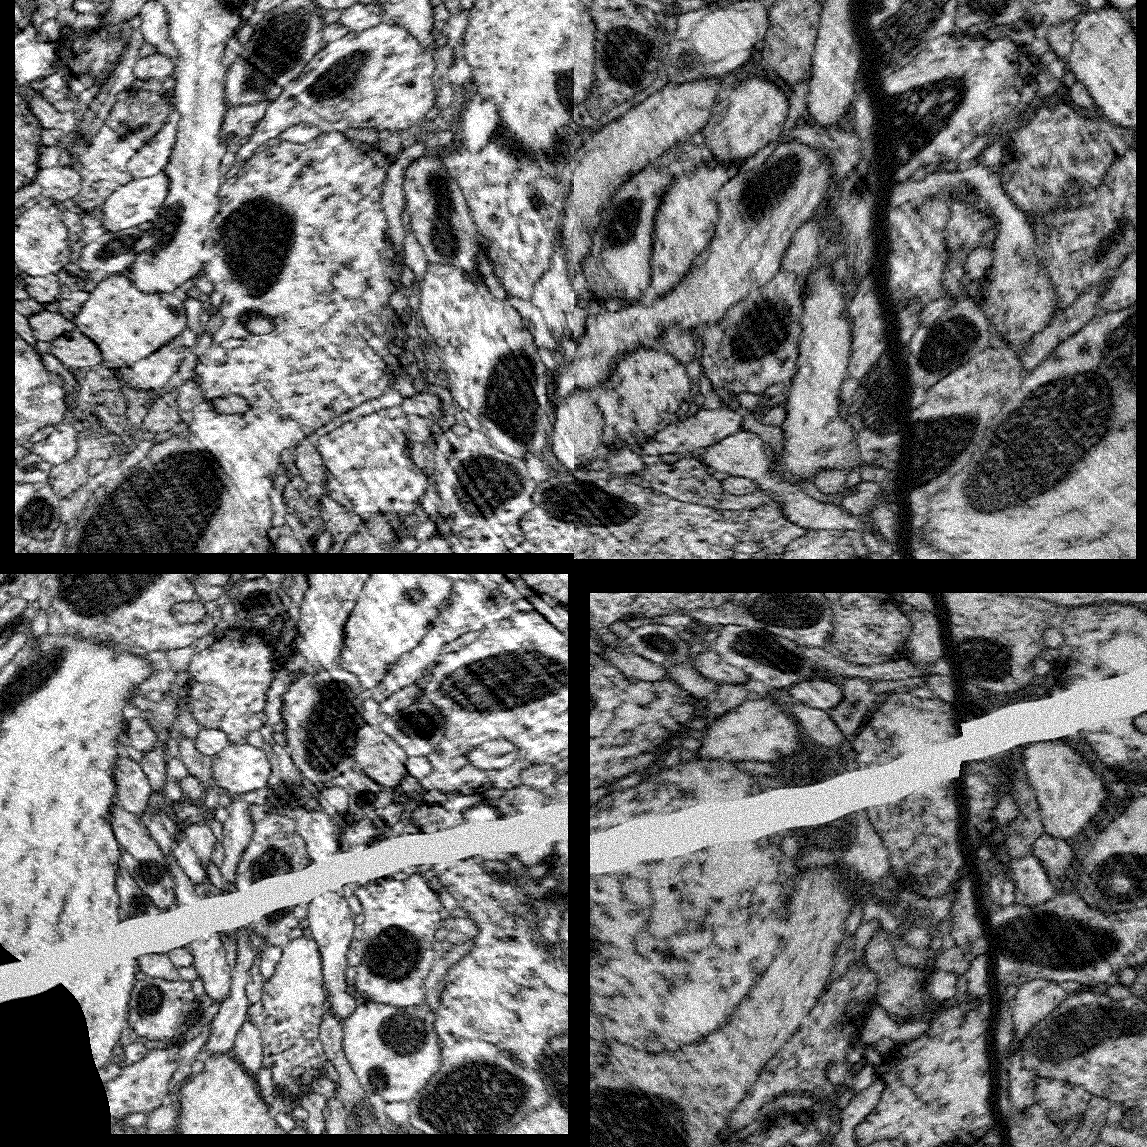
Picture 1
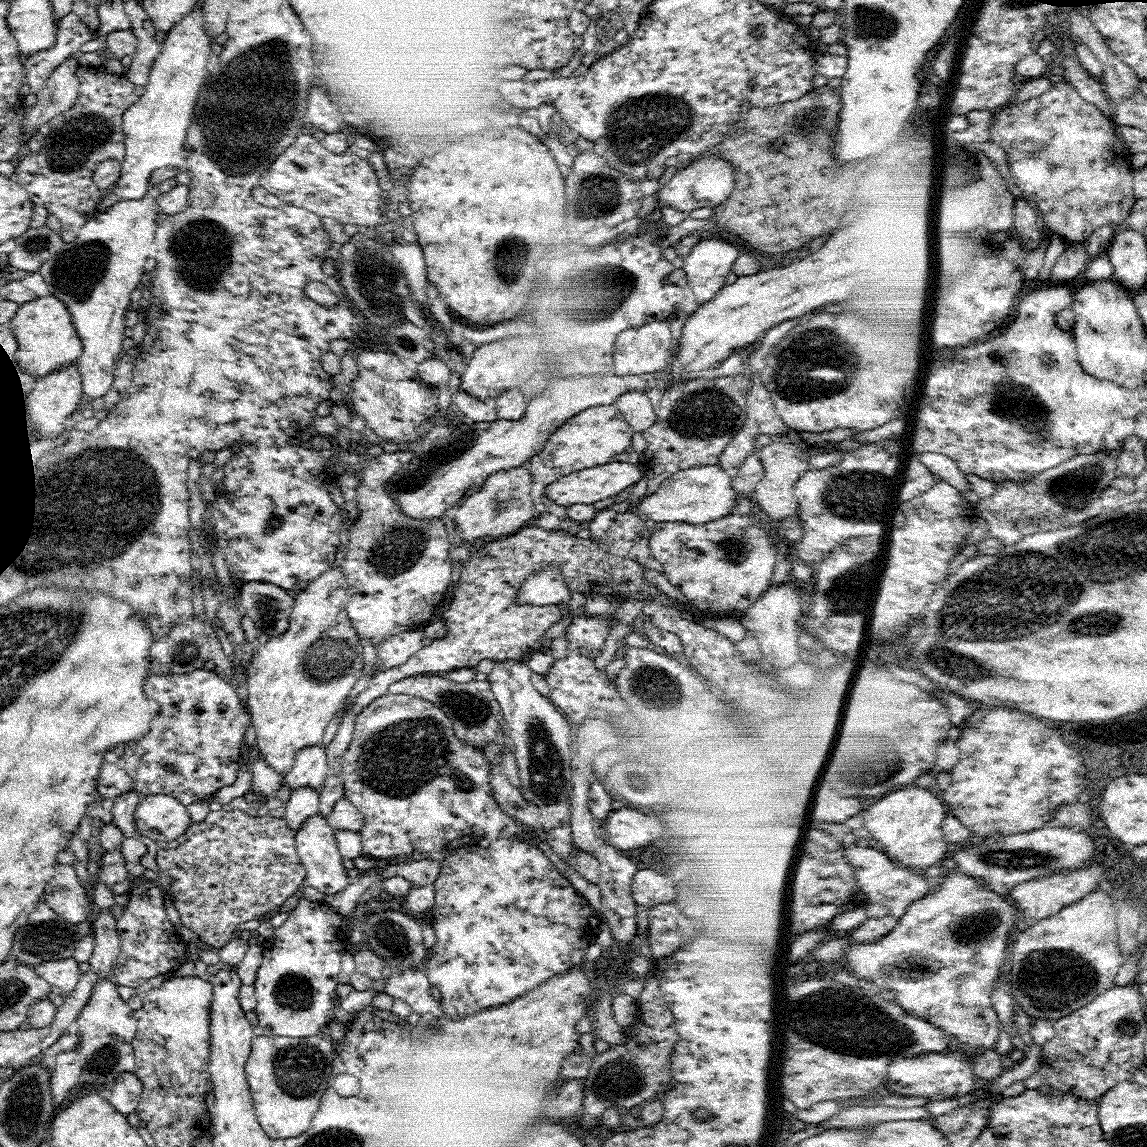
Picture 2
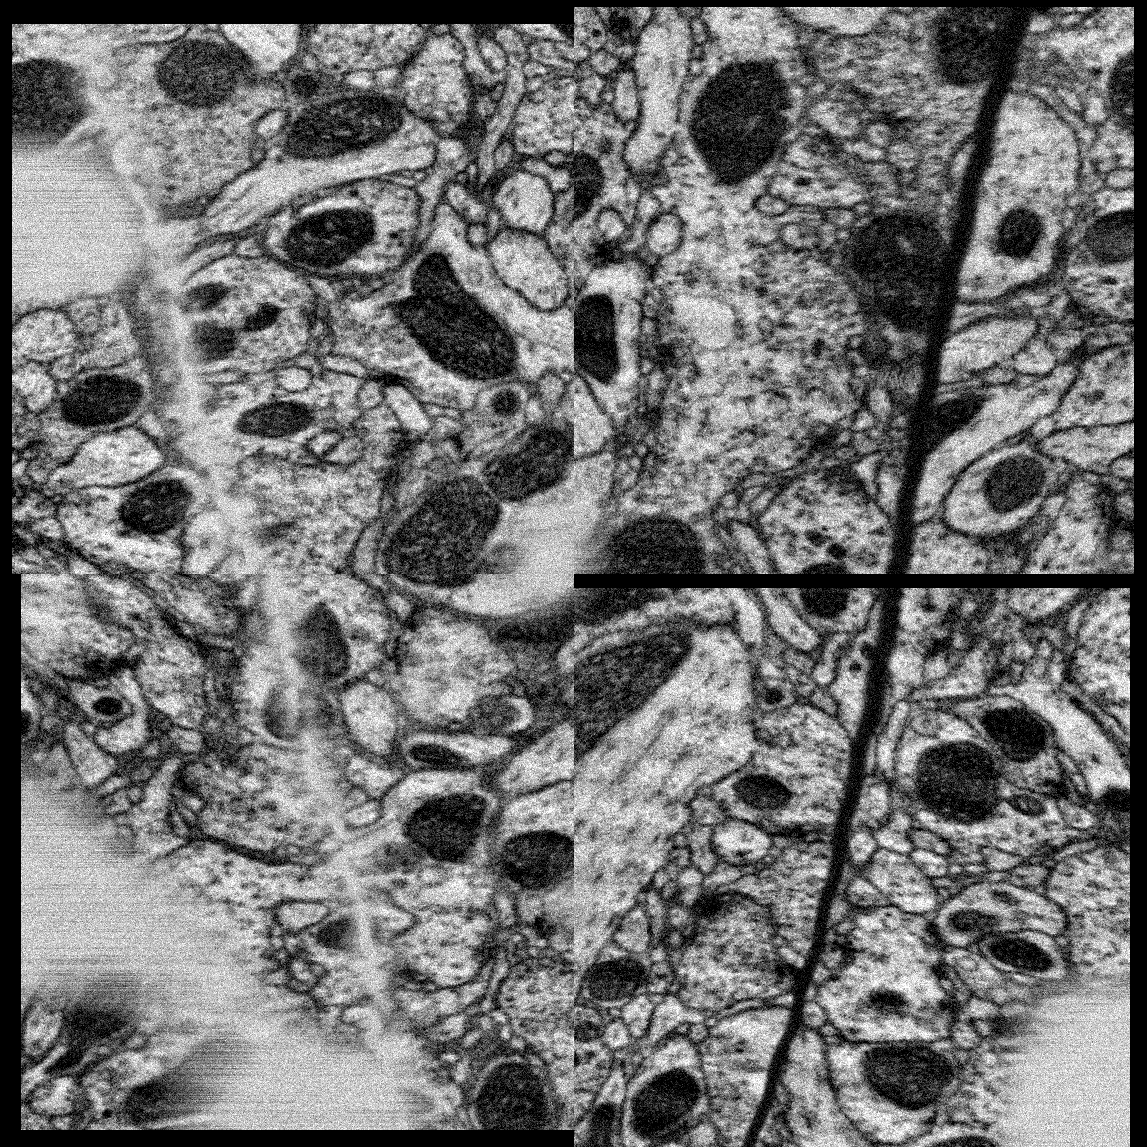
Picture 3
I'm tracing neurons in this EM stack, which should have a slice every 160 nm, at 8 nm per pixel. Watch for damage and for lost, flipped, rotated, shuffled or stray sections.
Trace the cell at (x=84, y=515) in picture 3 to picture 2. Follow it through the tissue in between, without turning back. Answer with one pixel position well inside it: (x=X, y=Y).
(x=720, y=569)

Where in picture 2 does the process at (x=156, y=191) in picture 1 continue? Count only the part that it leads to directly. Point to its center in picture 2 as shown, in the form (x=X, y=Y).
(x=156, y=127)

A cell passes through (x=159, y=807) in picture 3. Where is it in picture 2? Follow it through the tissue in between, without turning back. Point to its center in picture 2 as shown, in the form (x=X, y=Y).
(x=671, y=929)

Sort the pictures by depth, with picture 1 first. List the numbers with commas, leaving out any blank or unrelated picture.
1, 2, 3

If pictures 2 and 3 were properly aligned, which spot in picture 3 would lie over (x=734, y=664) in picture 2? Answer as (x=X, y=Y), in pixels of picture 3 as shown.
(x=173, y=576)

